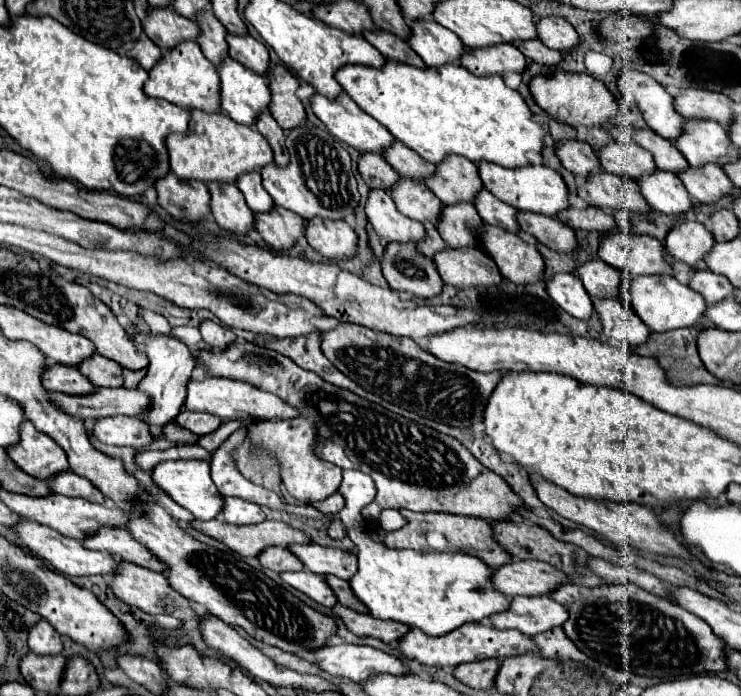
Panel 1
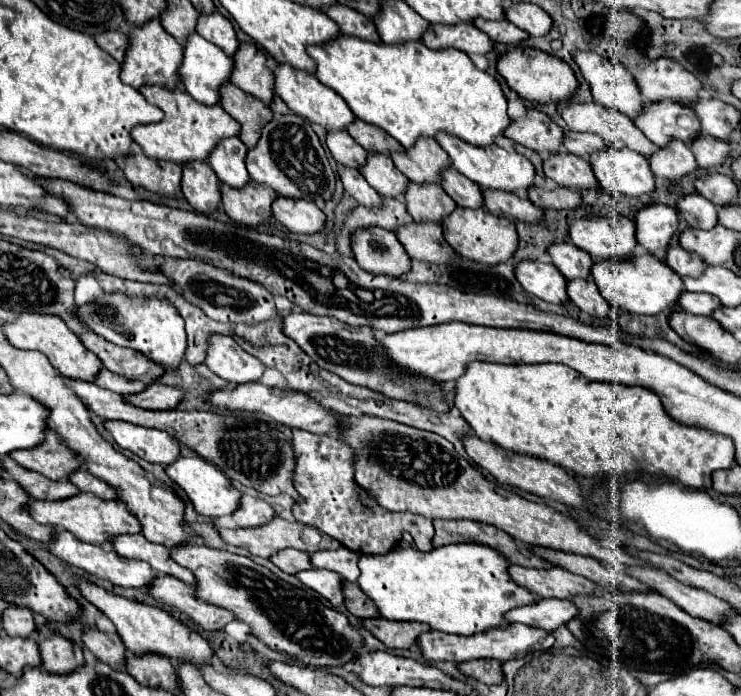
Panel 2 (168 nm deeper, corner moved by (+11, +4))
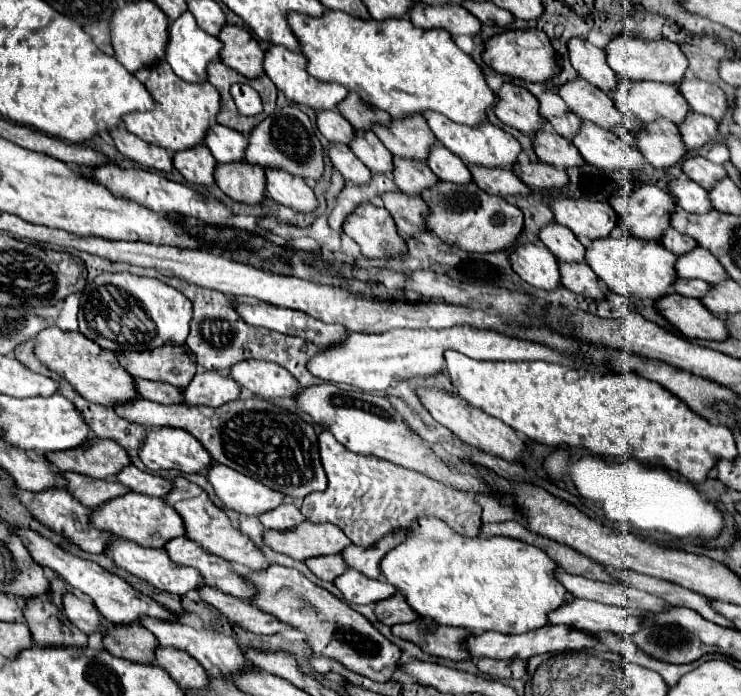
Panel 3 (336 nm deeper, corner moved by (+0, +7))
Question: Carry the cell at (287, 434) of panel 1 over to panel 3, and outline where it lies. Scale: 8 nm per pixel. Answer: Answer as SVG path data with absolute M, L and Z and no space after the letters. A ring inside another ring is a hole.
M322 431L320 437L320 459L328 475L328 489L322 493L310 493L304 497L300 511L312 523L334 523L346 537L360 547L372 547L386 533L398 527L408 527L416 517L434 515L446 521L456 533L466 537L480 535L482 529L482 507L472 495L450 489L410 469L392 465L378 457L356 455L340 445L330 431Z

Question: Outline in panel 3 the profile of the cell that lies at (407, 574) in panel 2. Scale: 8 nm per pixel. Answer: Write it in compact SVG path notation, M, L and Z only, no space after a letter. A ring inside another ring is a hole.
M420 517L412 533L394 547L380 563L382 577L406 595L408 605L420 615L440 621L440 625L464 627L472 633L528 633L548 623L548 613L568 601L568 591L556 579L558 565L538 547L510 537L464 537L454 533L436 517Z

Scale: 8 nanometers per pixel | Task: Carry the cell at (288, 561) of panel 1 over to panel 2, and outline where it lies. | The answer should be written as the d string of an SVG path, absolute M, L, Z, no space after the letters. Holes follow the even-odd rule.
M287 548L285 552L275 552L269 560L277 568L281 568L283 572L287 572L287 574L295 574L299 570L311 568L311 562L309 562L307 552L297 552L297 550L291 550L291 548Z

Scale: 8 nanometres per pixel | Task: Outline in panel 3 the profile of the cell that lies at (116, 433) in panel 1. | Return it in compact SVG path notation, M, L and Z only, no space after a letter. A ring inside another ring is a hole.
M174 427L150 429L140 447L140 459L152 471L176 469L182 473L202 473L214 463L210 453L192 433Z

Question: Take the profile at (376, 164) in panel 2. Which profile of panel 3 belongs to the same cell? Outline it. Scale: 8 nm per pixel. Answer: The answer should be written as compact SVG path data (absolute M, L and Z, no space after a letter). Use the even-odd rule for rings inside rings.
M356 129L356 139L350 141L348 147L372 173L392 173L392 153L384 149L372 131Z

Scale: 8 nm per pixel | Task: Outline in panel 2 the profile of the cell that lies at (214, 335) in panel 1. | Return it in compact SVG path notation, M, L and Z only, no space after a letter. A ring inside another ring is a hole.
M209 334L205 364L229 384L257 380L265 370L261 360L247 354L231 336L225 334Z

